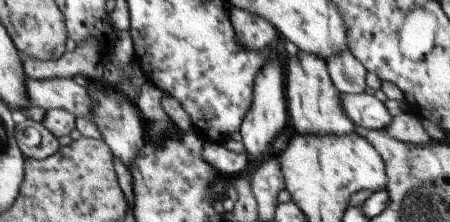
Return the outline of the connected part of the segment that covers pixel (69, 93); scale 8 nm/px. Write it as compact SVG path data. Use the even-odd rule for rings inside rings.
M26 76L26 91L32 106L45 110L64 109L75 117L82 116L92 121L88 86L78 85L74 78L36 81Z

